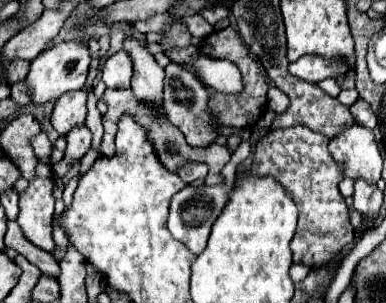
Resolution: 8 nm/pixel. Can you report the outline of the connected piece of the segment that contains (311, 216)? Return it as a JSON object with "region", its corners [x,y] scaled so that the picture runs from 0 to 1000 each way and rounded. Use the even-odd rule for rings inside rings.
{"region":[[[790,419],[702,426],[666,472],[655,538],[640,558],[640,571],[661,584],[702,578],[754,637],[759,670],[775,690],[775,736],[754,795],[759,861],[795,881],[832,881],[852,868],[894,809],[915,795],[904,696],[873,617],[889,591],[889,571],[883,551],[868,545],[863,518],[852,518],[847,472],[852,459],[842,446]]]}

